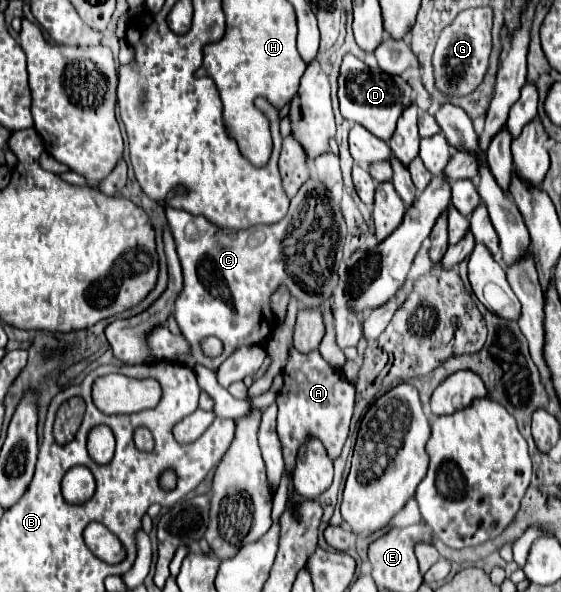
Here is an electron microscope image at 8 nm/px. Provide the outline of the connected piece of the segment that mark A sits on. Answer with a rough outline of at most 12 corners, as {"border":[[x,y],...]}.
{"border":[[288,349],[278,437],[292,473],[318,437],[336,459],[354,385],[318,351]]}

